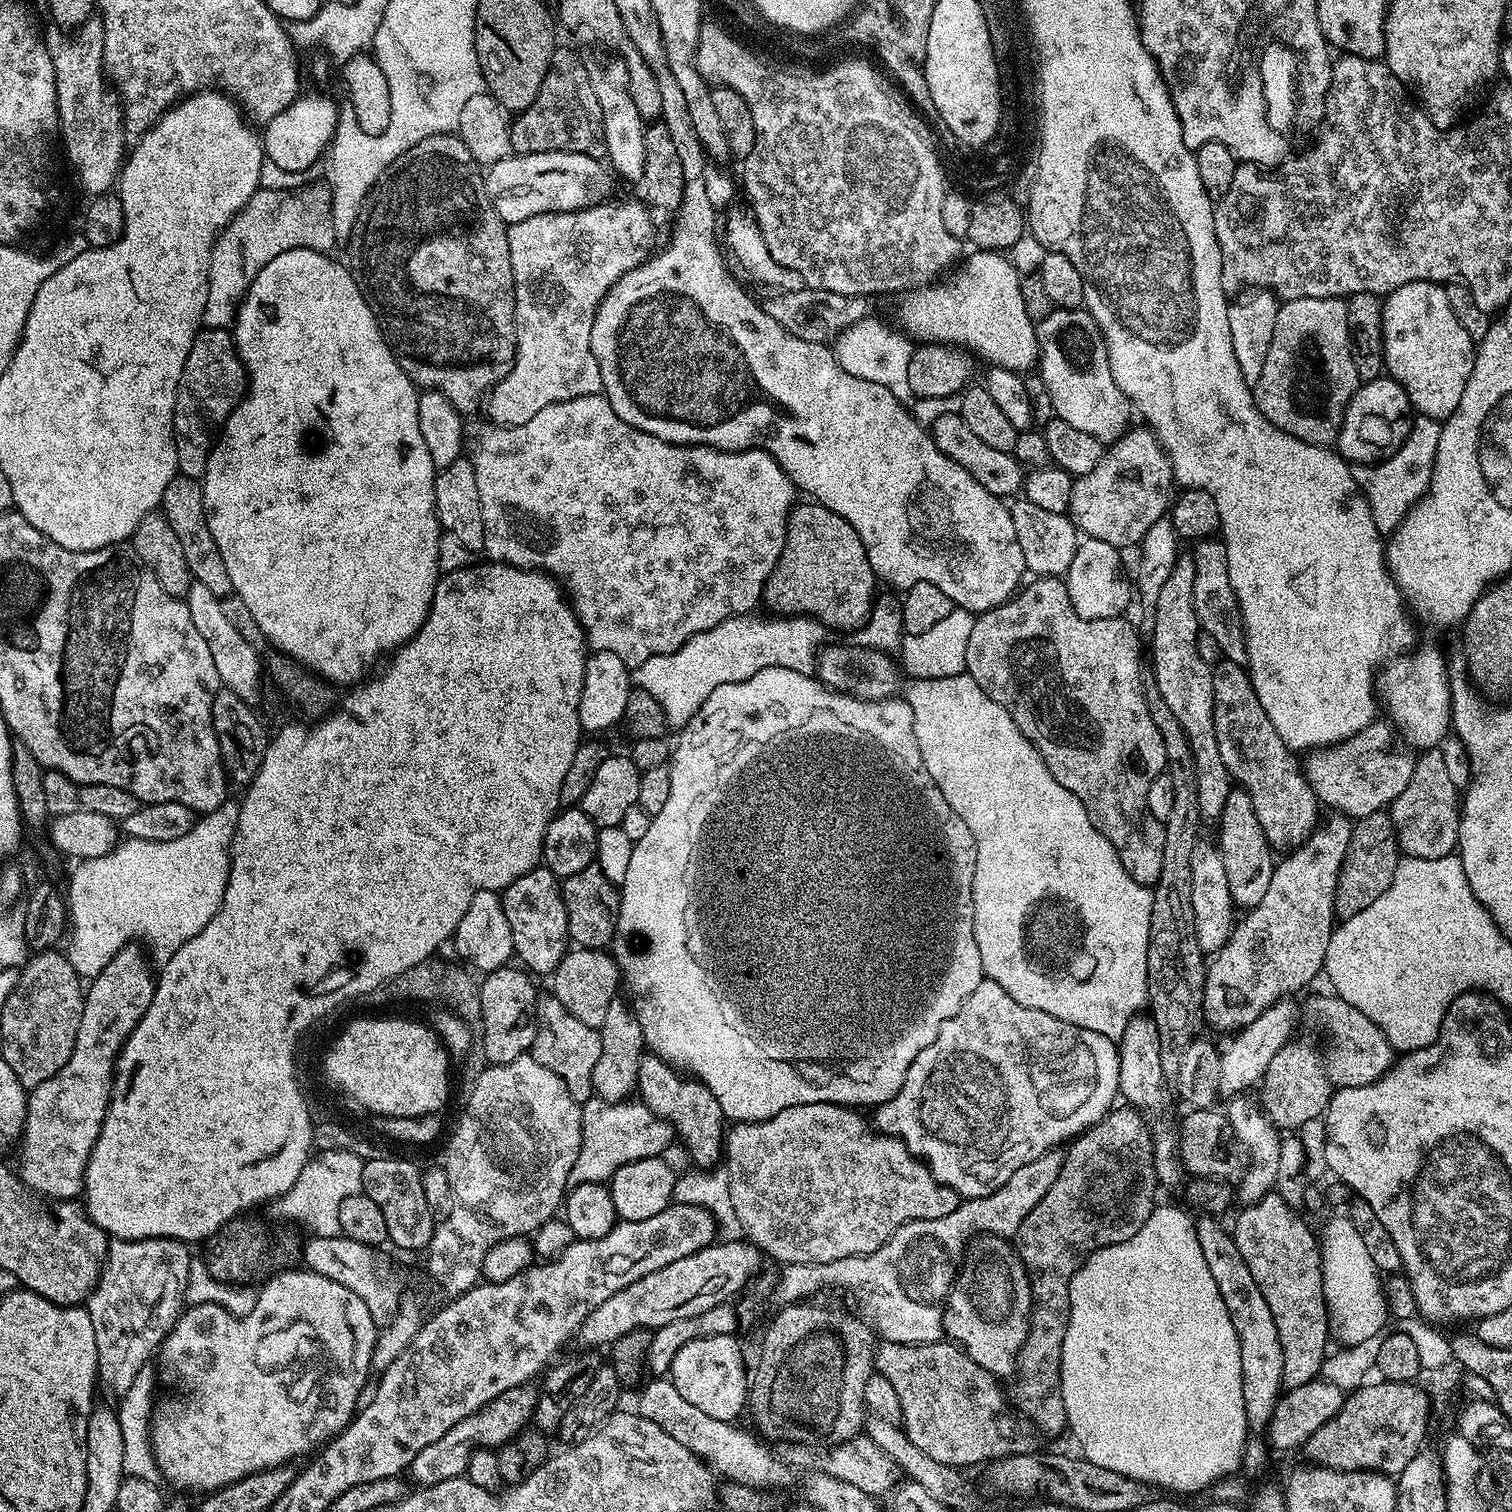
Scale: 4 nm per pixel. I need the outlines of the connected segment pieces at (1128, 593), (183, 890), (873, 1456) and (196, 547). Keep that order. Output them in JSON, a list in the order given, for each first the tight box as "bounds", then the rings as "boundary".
[{"bounds":[1066,539,1134,620],"boundary":[[[1081,539],[1076,545],[1074,562],[1070,562],[1066,583],[1074,610],[1087,620],[1101,620],[1111,616],[1123,617],[1134,595],[1133,585],[1124,577],[1121,549],[1110,542]]]},{"bounds":[66,798,239,977],"boundary":[[[229,798],[218,810],[197,819],[192,829],[182,834],[182,838],[173,838],[171,842],[146,842],[128,838],[117,843],[113,851],[104,857],[81,860],[75,865],[77,868],[72,872],[72,881],[66,887],[66,909],[70,917],[66,955],[80,977],[98,975],[106,962],[118,954],[118,950],[133,942],[143,945],[153,961],[163,962],[204,929],[206,922],[214,918],[224,897],[230,874],[232,839],[238,826],[239,813],[239,803]]]},{"bounds":[781,1434,904,1498],"boundary":[[[866,1434],[821,1450],[808,1444],[787,1444],[782,1450],[781,1457],[789,1467],[810,1470],[809,1472],[814,1471],[821,1475],[836,1477],[840,1481],[850,1482],[852,1486],[857,1486],[863,1493],[873,1498],[880,1498],[882,1494],[883,1496],[889,1495],[904,1478],[901,1468],[890,1454],[883,1453],[874,1444],[874,1440]]]},{"bounds":[159,474,233,598],"boundary":[[[179,474],[175,476],[162,494],[159,511],[163,512],[166,522],[170,522],[174,535],[178,537],[182,554],[186,557],[186,566],[190,566],[192,579],[202,582],[202,586],[207,586],[218,597],[225,598],[233,595],[230,573],[222,562],[222,553],[218,551],[214,534],[210,534],[210,526],[206,522],[204,489],[201,481]]]}]

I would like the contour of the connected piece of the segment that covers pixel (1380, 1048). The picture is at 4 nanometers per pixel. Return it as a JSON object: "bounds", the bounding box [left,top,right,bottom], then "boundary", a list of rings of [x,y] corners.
{"bounds":[1308,994,1394,1089],"boundary":[[[1335,994],[1328,996],[1312,996],[1308,1000],[1308,1012],[1314,1019],[1320,1020],[1322,1027],[1328,1031],[1328,1056],[1326,1052],[1326,1067],[1328,1078],[1337,1089],[1357,1088],[1358,1086],[1370,1086],[1376,1080],[1381,1080],[1394,1063],[1394,1049],[1388,1043],[1388,1039],[1382,1034],[1382,1030],[1362,1010],[1350,1006],[1346,1001]]]}

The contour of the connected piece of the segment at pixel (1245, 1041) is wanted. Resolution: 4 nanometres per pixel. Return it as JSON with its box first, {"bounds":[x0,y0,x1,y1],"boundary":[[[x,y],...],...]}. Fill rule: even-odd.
{"bounds":[1219,997,1298,1096],"boundary":[[[1284,997],[1276,1003],[1272,1003],[1254,1022],[1239,1029],[1231,1037],[1233,1040],[1222,1048],[1219,1081],[1220,1092],[1223,1095],[1232,1096],[1235,1092],[1244,1092],[1254,1084],[1261,1083],[1274,1054],[1278,1054],[1278,1050],[1282,1050],[1284,1045],[1293,1039],[1292,1031],[1296,1028],[1298,1014],[1298,1006],[1294,1001],[1295,999],[1291,997]]]}

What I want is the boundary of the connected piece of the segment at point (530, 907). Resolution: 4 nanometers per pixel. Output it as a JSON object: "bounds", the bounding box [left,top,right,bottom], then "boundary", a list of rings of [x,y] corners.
{"bounds":[502,866,570,973],"boundary":[[[537,866],[534,870],[522,874],[522,878],[510,882],[510,886],[503,889],[502,899],[506,922],[510,922],[515,959],[529,973],[552,973],[570,944],[561,881],[548,868]]]}

